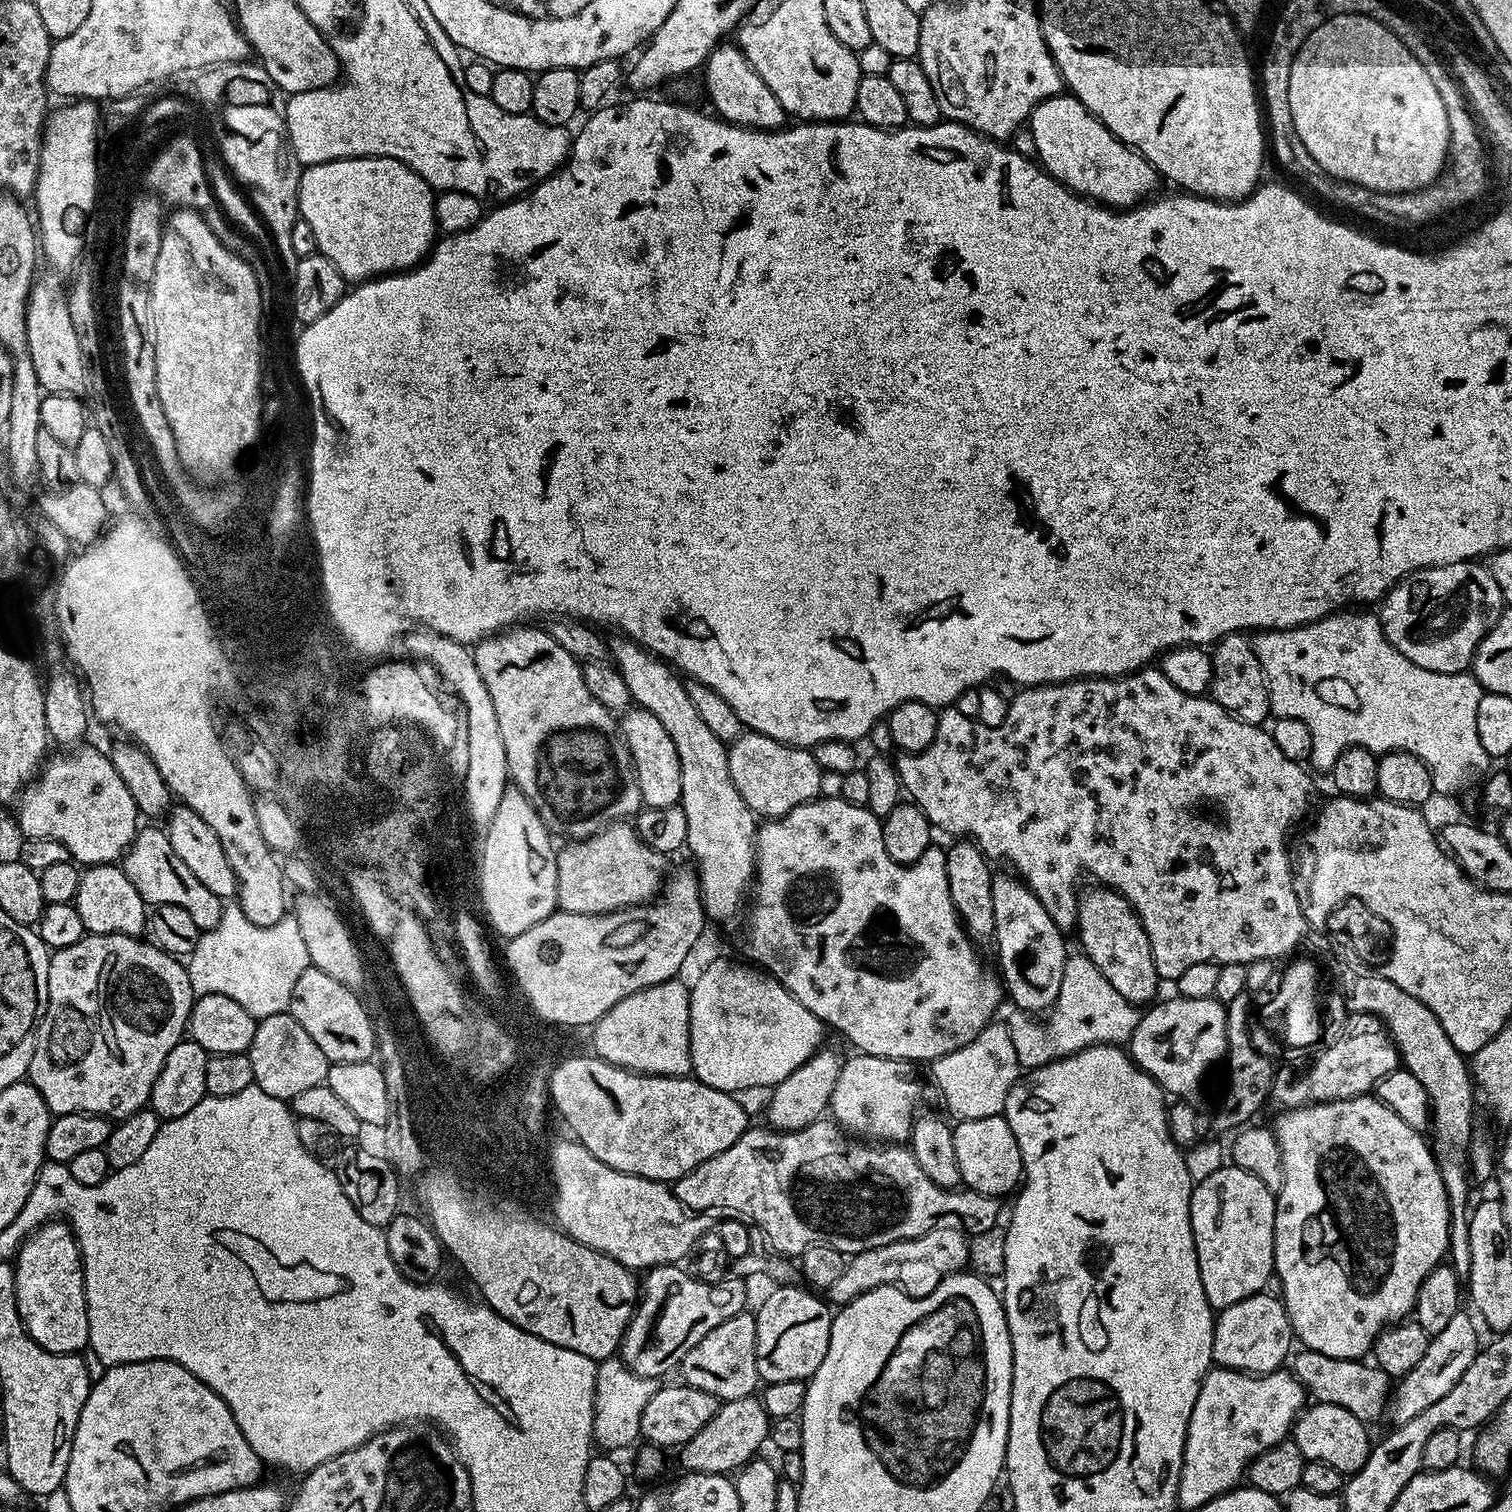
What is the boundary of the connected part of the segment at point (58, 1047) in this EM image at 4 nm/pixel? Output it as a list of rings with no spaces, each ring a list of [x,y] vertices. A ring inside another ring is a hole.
[[[85,934],[74,946],[57,948],[48,961],[48,1004],[44,1015],[36,1025],[36,1045],[30,1058],[27,1079],[42,1094],[49,1113],[65,1116],[75,1112],[89,1112],[91,1116],[107,1116],[113,1121],[125,1120],[130,1114],[140,1111],[152,1099],[152,1087],[166,1062],[166,1054],[174,1050],[178,1041],[185,1039],[188,1027],[188,1015],[192,1012],[194,993],[190,986],[187,967],[177,957],[164,952],[155,944],[140,936],[118,934]]]

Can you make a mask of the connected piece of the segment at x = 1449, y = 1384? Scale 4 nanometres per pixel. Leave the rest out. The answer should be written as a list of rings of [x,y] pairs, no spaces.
[[[1456,1312],[1454,1318],[1450,1318],[1449,1324],[1429,1339],[1422,1362],[1418,1362],[1418,1366],[1414,1366],[1410,1374],[1399,1377],[1394,1388],[1394,1399],[1390,1404],[1393,1425],[1410,1422],[1414,1414],[1422,1414],[1422,1410],[1434,1406],[1434,1402],[1440,1401],[1441,1398],[1446,1398],[1446,1394],[1450,1394],[1450,1390],[1458,1386],[1458,1378],[1462,1378],[1462,1374],[1470,1370],[1470,1362],[1474,1362],[1474,1358],[1480,1352],[1482,1339],[1480,1340],[1479,1334],[1476,1333],[1477,1321],[1471,1315],[1468,1317],[1466,1312]]]

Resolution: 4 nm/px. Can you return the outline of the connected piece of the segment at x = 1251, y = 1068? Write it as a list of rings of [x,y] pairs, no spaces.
[[[1246,994],[1239,995],[1238,998],[1234,998],[1226,1006],[1227,1007],[1227,1046],[1228,1055],[1226,1057],[1226,1069],[1228,1068],[1228,1098],[1226,1100],[1226,1106],[1222,1107],[1216,1114],[1212,1117],[1210,1122],[1202,1114],[1196,1114],[1194,1107],[1188,1102],[1178,1102],[1171,1107],[1169,1111],[1169,1128],[1173,1138],[1175,1138],[1176,1144],[1179,1144],[1182,1148],[1188,1148],[1196,1144],[1200,1139],[1203,1139],[1207,1135],[1207,1128],[1210,1124],[1211,1128],[1216,1132],[1226,1132],[1228,1130],[1233,1131],[1242,1125],[1245,1125],[1256,1112],[1260,1111],[1266,1098],[1271,1097],[1275,1087],[1276,1074],[1274,1074],[1275,1063],[1256,1052],[1249,1044],[1249,1034],[1248,1029],[1250,1025],[1250,1018],[1248,1018],[1248,1008],[1245,1005],[1248,1000]]]

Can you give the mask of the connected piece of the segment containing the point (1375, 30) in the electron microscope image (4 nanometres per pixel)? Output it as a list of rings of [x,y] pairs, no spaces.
[[[1346,14],[1338,18],[1330,18],[1306,38],[1302,50],[1294,58],[1290,66],[1290,118],[1294,122],[1294,130],[1298,138],[1302,138],[1302,146],[1310,150],[1310,158],[1318,162],[1318,166],[1326,174],[1337,176],[1348,184],[1360,184],[1375,192],[1419,192],[1431,188],[1440,179],[1448,158],[1448,123],[1446,122],[1446,106],[1442,106],[1442,94],[1438,94],[1430,74],[1414,58],[1410,50],[1387,26],[1380,23],[1372,14]]]

